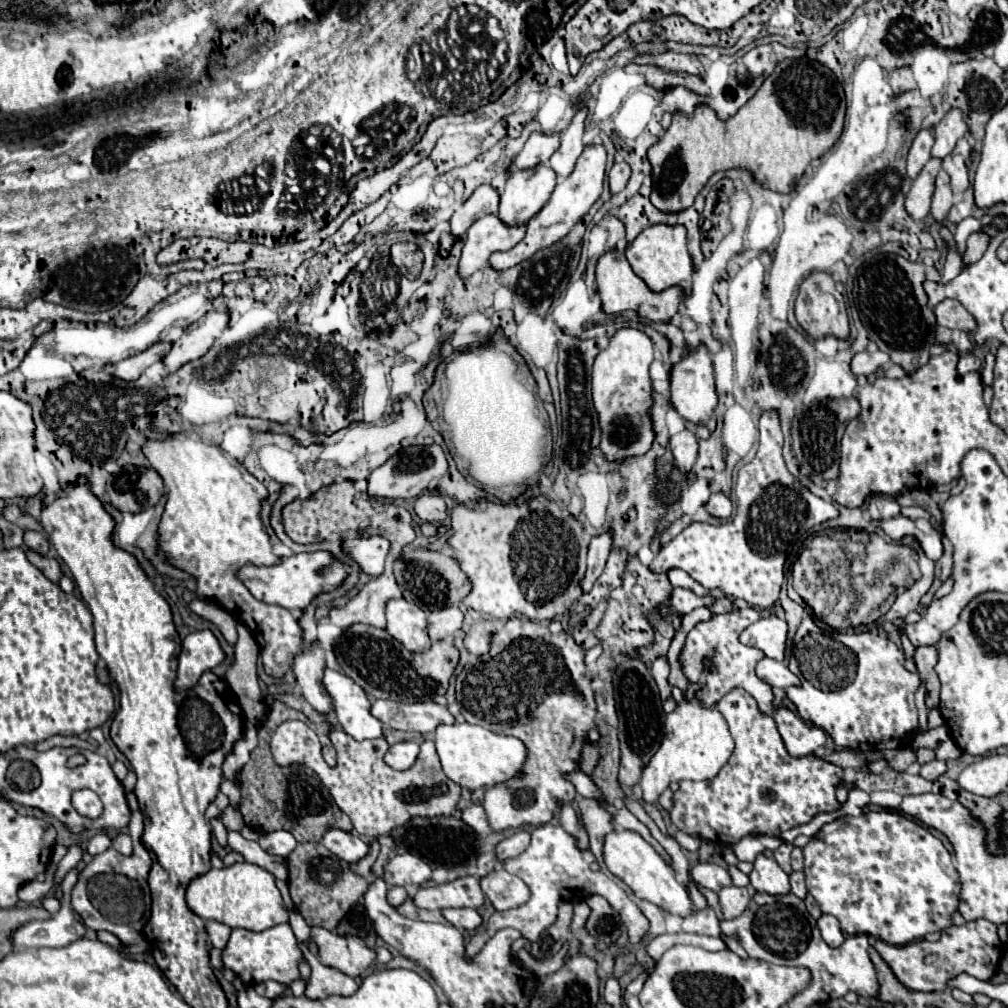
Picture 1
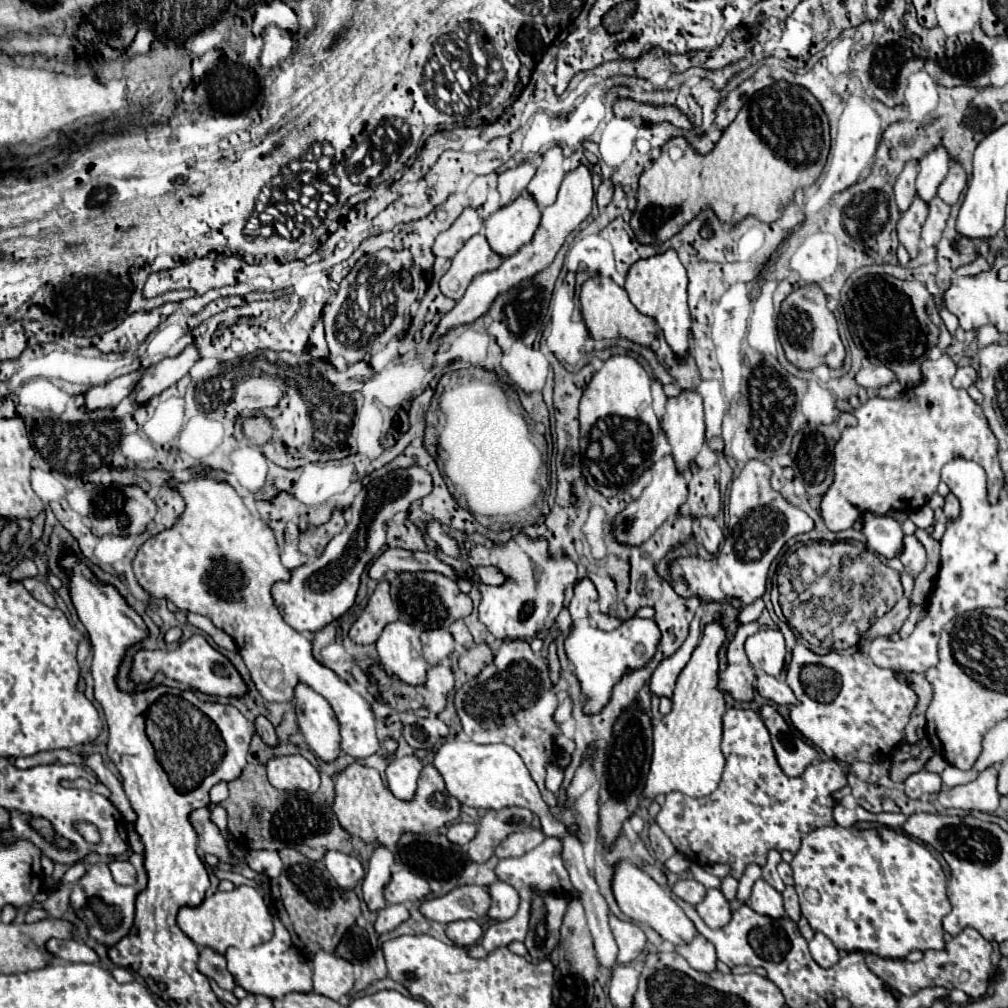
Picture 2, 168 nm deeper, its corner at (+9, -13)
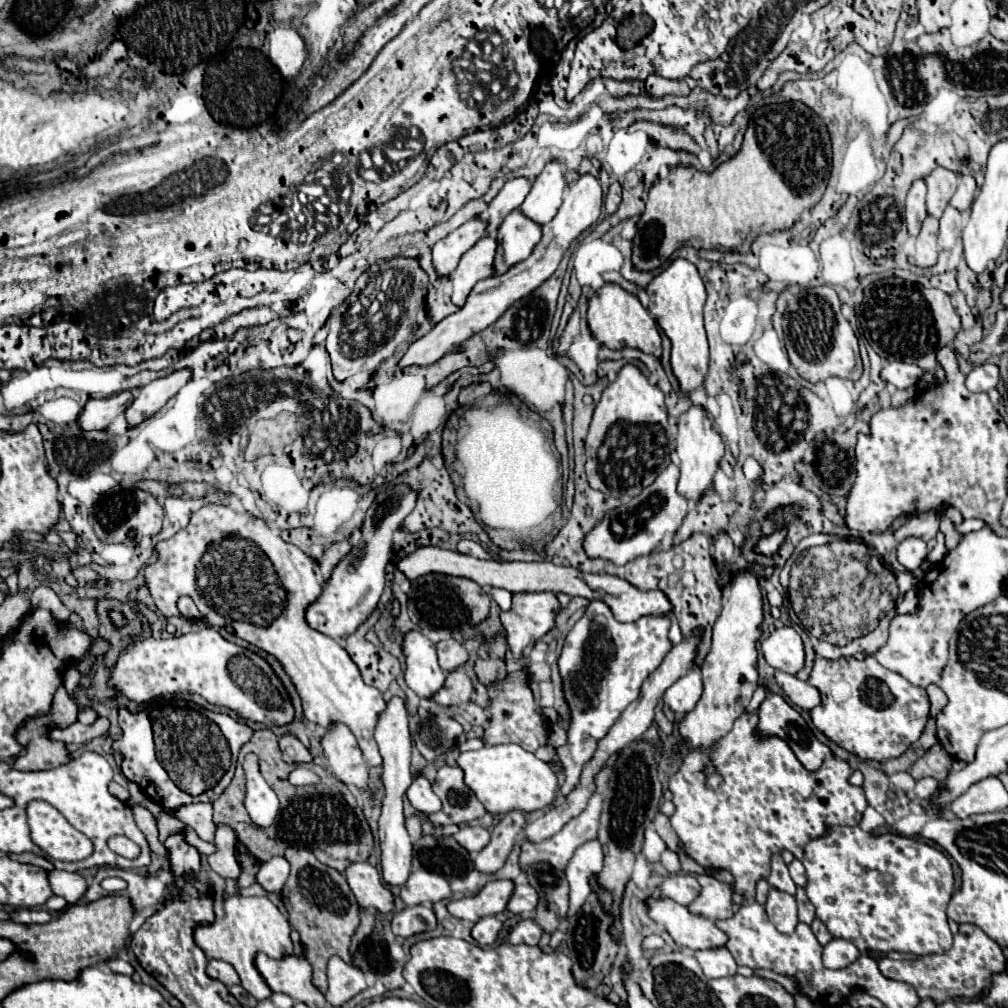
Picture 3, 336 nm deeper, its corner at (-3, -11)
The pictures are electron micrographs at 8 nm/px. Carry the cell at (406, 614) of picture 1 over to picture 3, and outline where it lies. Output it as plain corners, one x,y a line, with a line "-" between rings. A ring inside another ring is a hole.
408,631
404,635
402,653
406,657
406,683
418,697
432,697
446,679
446,671
440,669
436,659
436,645
420,631

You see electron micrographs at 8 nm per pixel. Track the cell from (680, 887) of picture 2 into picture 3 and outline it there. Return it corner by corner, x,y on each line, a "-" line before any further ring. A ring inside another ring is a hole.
676,873
668,875
666,881
660,885
660,895
674,899
676,903
690,905
698,895
700,895
700,883
696,881
694,875
686,873

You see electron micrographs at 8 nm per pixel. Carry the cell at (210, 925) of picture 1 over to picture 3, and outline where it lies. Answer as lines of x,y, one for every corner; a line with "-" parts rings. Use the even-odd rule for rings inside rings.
210,959
210,961
208,961
206,973
208,973
212,979
222,981
226,987
232,987
233,985
238,985
238,983
240,983
240,977
238,977
236,969
234,969
230,963
226,963
226,961

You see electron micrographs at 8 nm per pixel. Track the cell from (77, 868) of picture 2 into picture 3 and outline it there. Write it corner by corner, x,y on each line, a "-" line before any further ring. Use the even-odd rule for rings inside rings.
54,869
48,873
48,881
50,881
54,895
64,897
70,905
76,903
86,891
86,879
80,873
68,873
68,871

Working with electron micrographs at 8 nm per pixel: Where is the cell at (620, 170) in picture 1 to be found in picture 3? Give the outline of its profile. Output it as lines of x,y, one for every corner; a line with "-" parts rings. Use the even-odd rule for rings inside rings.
614,181
614,183
610,185
610,189
608,189
606,199
604,199
604,209
606,209
606,213
614,213
614,211
618,209
620,201
622,201
622,187
620,187
618,181

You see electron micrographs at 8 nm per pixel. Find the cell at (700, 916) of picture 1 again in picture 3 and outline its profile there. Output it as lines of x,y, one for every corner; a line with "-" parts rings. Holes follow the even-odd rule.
726,947
704,949
704,951
696,951
694,955
706,977
720,979
720,977
728,977
736,973
736,961

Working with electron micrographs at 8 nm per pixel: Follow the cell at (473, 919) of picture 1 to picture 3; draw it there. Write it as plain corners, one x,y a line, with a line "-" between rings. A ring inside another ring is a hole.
484,917
472,927
472,937
478,945
492,945
498,939
498,933
502,929
502,923
496,917

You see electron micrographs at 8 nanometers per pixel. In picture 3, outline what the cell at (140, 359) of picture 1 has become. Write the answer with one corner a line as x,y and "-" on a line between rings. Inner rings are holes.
122,391
122,393
116,393
112,397
104,397
104,399
90,399
80,417
78,417
78,423
84,431
92,431
92,429
106,429
112,419
126,411
126,407
134,401
132,397
132,391

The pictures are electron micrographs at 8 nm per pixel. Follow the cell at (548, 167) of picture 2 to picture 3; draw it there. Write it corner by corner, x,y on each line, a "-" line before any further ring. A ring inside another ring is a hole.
550,161
544,167
544,171
536,177
532,191
528,193
524,205
520,205
520,211
532,221
546,225
558,213
566,189
568,183
562,165
558,161

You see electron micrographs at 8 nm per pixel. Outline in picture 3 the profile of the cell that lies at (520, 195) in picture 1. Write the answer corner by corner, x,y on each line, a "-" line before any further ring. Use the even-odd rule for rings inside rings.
520,209
512,211
498,227
496,275
506,273
512,265
524,261
542,237
542,225
528,219

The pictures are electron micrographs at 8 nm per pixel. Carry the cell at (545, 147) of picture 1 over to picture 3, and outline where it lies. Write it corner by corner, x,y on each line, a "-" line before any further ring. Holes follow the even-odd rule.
514,177
510,181
506,181
506,185
502,187
502,191
492,199
490,203
490,219
488,219
488,233
496,231
498,225
504,221
504,217
518,209
526,195
530,193
532,189
532,179
526,179
526,177

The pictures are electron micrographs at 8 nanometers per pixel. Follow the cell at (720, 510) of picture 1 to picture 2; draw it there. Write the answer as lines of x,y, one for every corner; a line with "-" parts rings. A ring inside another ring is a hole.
700,517
698,525
700,525
700,537
702,537
702,543
704,543
704,549
708,553
716,553
722,539
724,539
722,529
718,527
718,523
712,517

